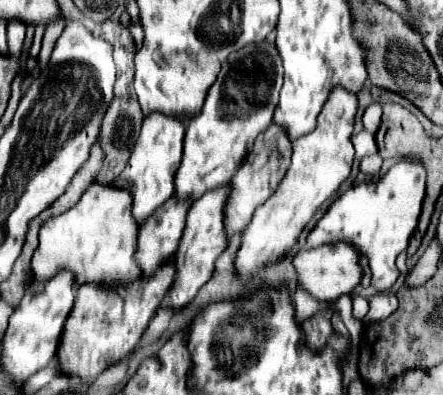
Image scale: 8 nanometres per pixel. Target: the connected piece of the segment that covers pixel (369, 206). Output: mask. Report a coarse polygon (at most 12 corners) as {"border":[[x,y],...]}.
{"border":[[419,161],[333,201],[311,247],[349,241],[373,287],[399,277],[425,197]]}

